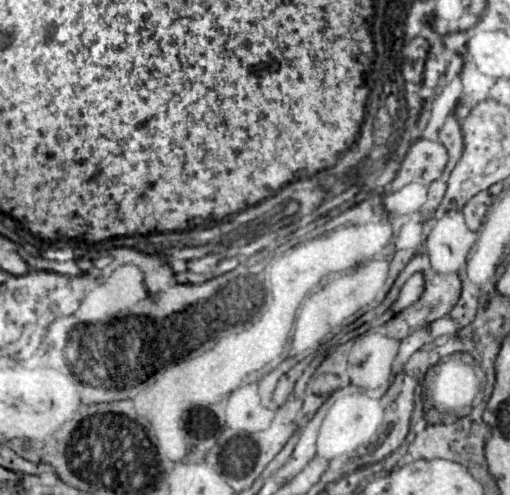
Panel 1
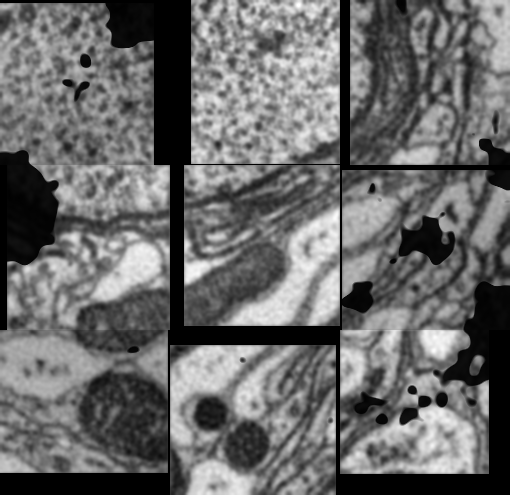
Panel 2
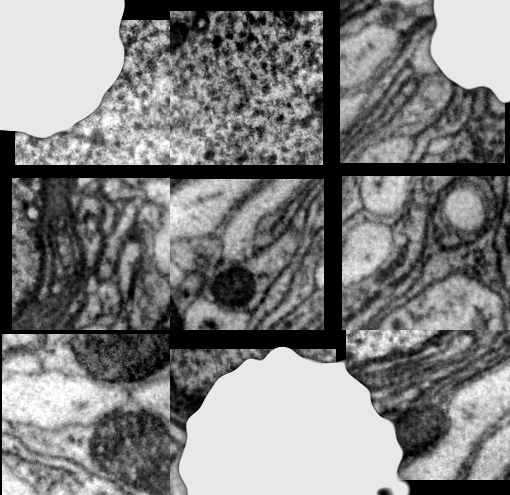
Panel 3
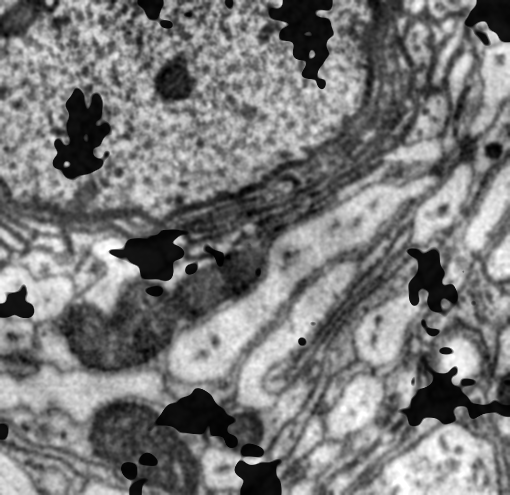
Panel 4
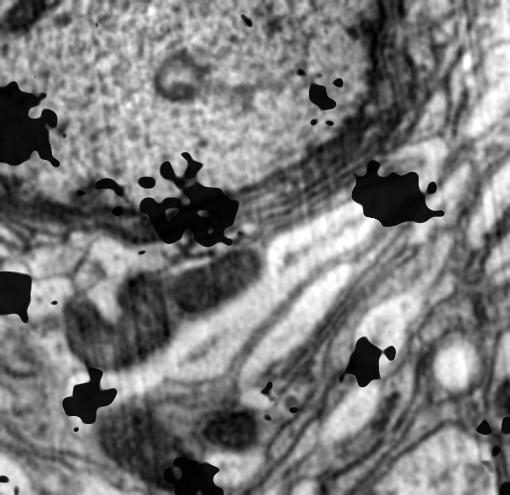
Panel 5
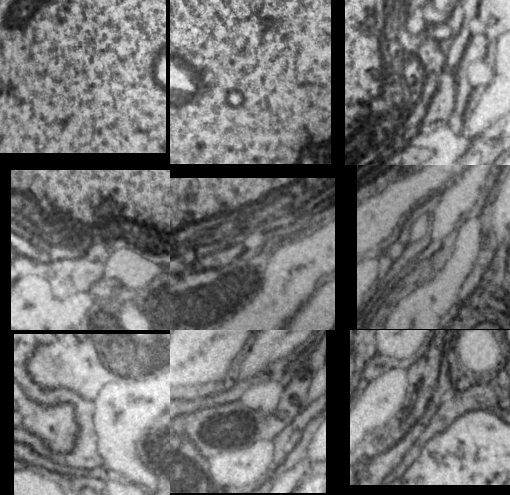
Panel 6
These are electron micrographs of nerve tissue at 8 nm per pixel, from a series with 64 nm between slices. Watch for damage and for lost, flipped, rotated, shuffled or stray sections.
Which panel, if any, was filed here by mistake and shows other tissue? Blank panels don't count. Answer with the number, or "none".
none

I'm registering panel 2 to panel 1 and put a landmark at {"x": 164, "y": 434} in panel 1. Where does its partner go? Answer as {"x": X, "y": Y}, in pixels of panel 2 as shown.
{"x": 174, "y": 428}

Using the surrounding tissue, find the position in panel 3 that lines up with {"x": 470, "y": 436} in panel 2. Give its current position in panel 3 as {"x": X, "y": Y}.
{"x": 497, "y": 308}

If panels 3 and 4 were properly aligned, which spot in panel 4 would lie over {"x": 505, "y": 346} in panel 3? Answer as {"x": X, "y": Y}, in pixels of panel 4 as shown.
{"x": 327, "y": 190}

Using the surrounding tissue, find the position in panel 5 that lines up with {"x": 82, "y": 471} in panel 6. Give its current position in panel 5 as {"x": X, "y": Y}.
{"x": 48, "y": 456}

